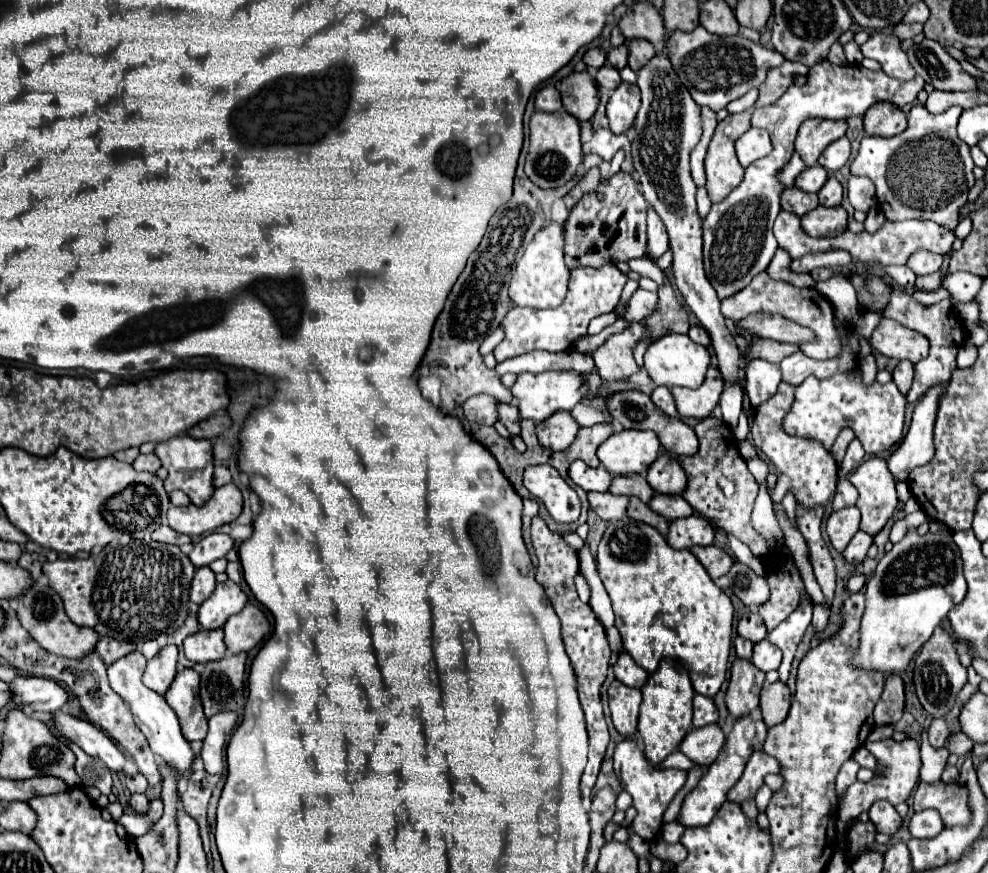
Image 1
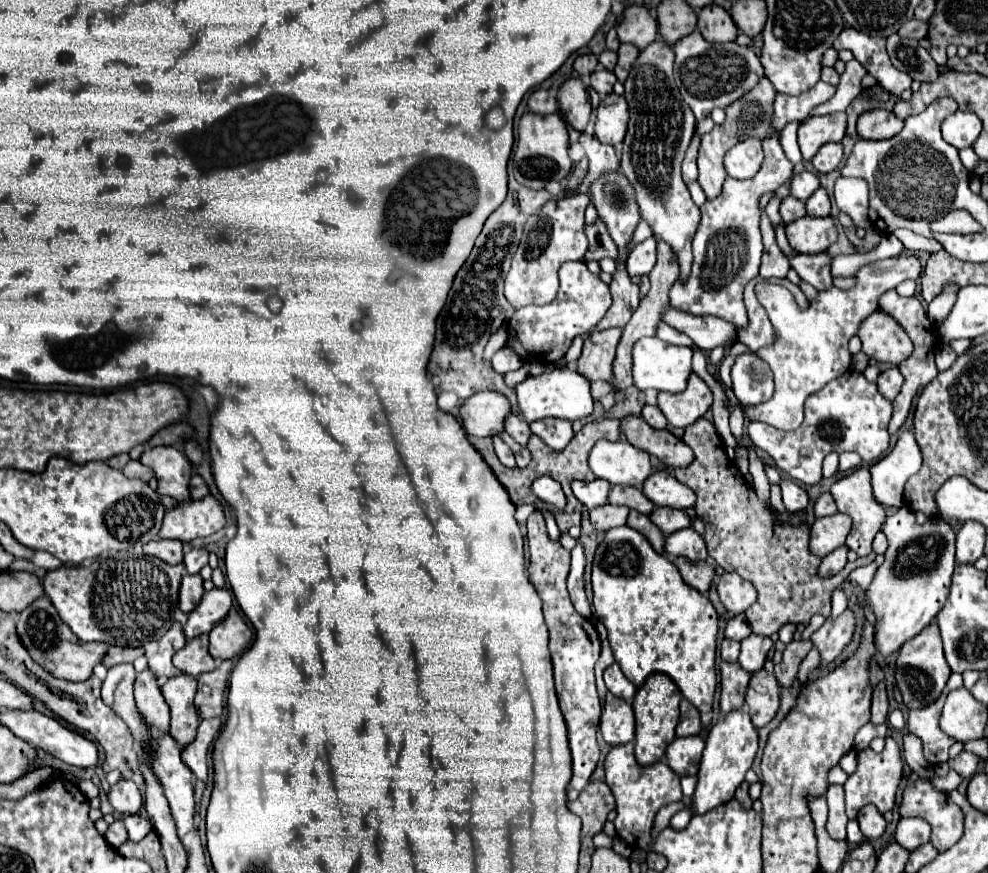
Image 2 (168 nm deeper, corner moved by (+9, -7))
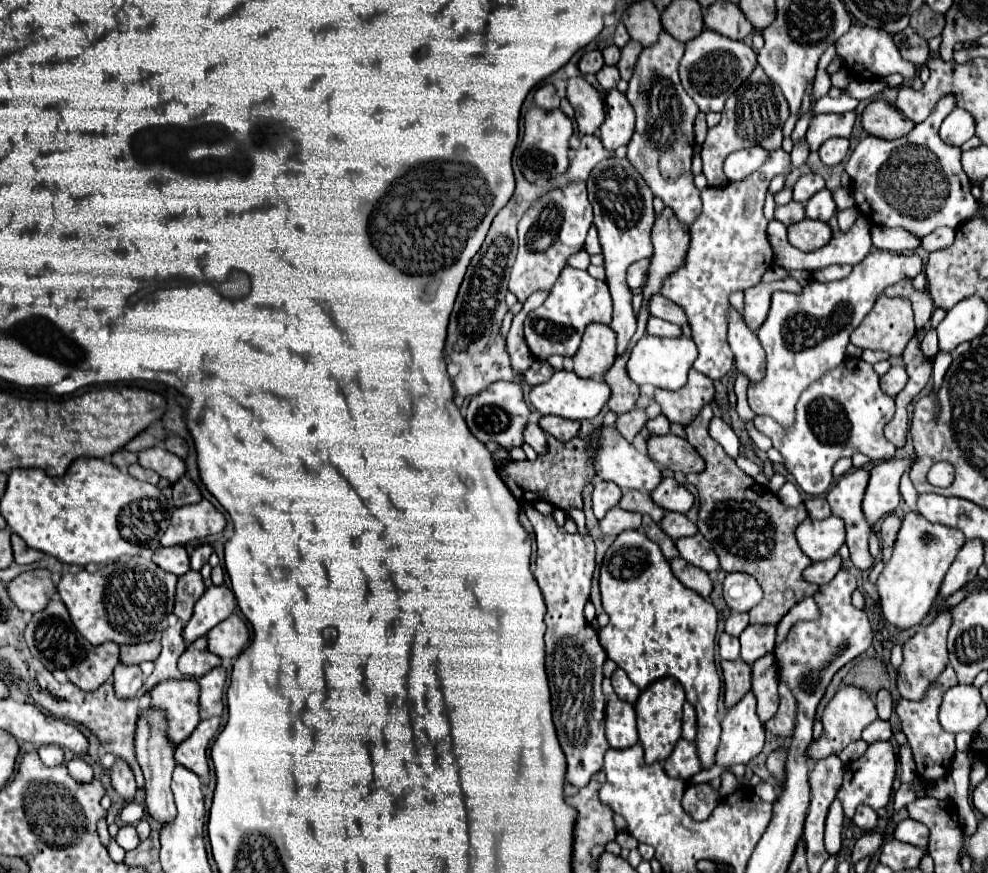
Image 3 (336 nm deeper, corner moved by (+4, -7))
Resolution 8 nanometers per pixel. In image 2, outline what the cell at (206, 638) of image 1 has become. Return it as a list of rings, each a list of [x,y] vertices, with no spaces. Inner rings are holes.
[[[208,635],[194,637],[174,655],[174,667],[182,673],[198,677],[200,673],[216,669],[216,661],[208,653]]]

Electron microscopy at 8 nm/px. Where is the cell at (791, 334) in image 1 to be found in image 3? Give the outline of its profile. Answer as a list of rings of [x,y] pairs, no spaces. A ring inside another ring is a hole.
[[[653,295],[653,297],[651,297],[651,315],[653,315],[653,317],[659,317],[659,319],[665,319],[665,321],[671,321],[671,323],[675,323],[675,325],[679,325],[679,327],[689,325],[685,311],[683,311],[679,305],[671,303],[671,301],[669,301],[667,297],[663,297],[663,295]]]

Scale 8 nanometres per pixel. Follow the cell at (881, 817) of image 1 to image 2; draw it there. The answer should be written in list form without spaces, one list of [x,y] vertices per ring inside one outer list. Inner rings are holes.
[[[862,807],[856,821],[858,821],[860,831],[864,833],[866,839],[878,839],[886,829],[886,821],[876,807]]]

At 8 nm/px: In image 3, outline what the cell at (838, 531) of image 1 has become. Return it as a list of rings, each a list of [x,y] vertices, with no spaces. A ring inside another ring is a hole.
[[[835,515],[823,521],[805,519],[797,527],[797,541],[811,561],[831,559],[845,543],[845,523]]]

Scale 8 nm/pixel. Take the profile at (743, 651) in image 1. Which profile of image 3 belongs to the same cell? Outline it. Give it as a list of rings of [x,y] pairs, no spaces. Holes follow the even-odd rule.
[[[723,633],[719,639],[719,655],[721,659],[731,659],[731,661],[739,659],[739,639]]]

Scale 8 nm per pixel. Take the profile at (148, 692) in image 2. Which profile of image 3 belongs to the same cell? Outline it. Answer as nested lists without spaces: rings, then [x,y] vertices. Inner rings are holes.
[[[147,707],[139,719],[137,719],[137,729],[135,729],[135,755],[137,761],[141,765],[141,771],[145,775],[145,803],[147,803],[147,811],[149,815],[159,823],[159,825],[169,825],[173,823],[177,809],[173,803],[173,795],[171,795],[171,773],[175,767],[175,743],[169,739],[167,735],[167,715],[163,713],[163,709],[155,709],[155,707]]]

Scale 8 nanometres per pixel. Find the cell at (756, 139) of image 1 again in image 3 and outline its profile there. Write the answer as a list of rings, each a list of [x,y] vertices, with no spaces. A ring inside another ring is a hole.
[[[763,147],[735,151],[725,159],[725,175],[729,181],[741,181],[749,177],[753,171],[757,171],[763,163],[767,163],[767,159],[769,151],[765,151]]]

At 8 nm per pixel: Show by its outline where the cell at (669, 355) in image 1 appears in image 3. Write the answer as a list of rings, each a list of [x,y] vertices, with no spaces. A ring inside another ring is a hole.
[[[645,335],[643,339],[637,341],[637,345],[631,349],[631,357],[627,363],[629,377],[637,385],[651,383],[659,389],[671,389],[677,391],[687,383],[687,373],[693,367],[693,361],[697,359],[697,347],[693,339],[679,337],[679,339],[661,339],[653,335]]]

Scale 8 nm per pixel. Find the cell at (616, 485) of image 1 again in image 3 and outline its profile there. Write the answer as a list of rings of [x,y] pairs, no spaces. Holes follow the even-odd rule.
[[[623,489],[623,497],[619,501],[619,507],[625,511],[637,511],[641,515],[651,515],[651,519],[655,519],[655,523],[659,523],[665,515],[665,509],[655,505],[647,493],[635,491],[635,489]]]

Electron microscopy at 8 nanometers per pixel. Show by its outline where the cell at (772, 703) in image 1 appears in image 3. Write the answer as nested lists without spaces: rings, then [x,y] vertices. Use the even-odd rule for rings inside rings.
[[[771,653],[753,663],[753,695],[757,699],[757,715],[761,723],[767,723],[771,717],[775,717],[779,707],[779,675],[775,669],[777,663]]]

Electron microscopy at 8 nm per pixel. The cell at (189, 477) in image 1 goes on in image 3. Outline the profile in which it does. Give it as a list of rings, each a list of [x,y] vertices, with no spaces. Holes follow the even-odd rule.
[[[151,447],[139,453],[139,465],[157,471],[161,477],[175,485],[185,475],[185,463],[165,447]]]

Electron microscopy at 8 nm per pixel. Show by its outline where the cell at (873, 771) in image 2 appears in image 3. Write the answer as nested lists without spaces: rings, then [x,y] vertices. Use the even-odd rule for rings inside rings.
[[[891,741],[873,743],[873,745],[869,745],[869,749],[857,761],[847,763],[843,785],[841,785],[839,795],[837,795],[841,799],[841,803],[843,803],[845,817],[851,819],[859,805],[869,805],[875,811],[885,809],[889,805],[889,801],[891,801],[895,775],[897,775],[897,755],[895,755],[895,749],[893,749]]]

